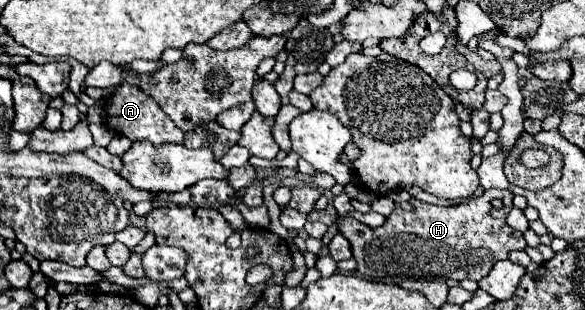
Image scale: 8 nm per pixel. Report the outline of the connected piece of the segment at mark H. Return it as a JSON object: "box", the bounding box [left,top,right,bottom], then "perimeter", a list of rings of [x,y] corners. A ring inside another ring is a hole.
{"box":[335,189,527,282],"perimeter":[[[488,189],[483,192],[483,196],[479,196],[479,198],[469,198],[467,202],[461,202],[461,204],[457,204],[457,206],[433,206],[433,204],[425,204],[425,202],[419,202],[419,200],[411,200],[413,210],[405,210],[405,208],[401,208],[401,206],[395,206],[395,210],[387,216],[387,222],[385,222],[381,228],[371,228],[371,226],[359,222],[359,220],[355,220],[355,218],[349,218],[349,216],[335,216],[335,222],[337,222],[339,232],[341,232],[341,234],[349,240],[349,244],[351,244],[353,258],[357,260],[357,272],[359,272],[361,276],[365,276],[365,278],[371,278],[371,280],[385,280],[385,278],[447,280],[447,278],[453,278],[453,280],[457,280],[457,282],[461,282],[461,280],[465,280],[465,278],[469,278],[469,280],[481,280],[485,274],[491,272],[491,268],[495,266],[495,262],[507,260],[507,256],[509,256],[511,250],[525,250],[525,246],[527,246],[525,240],[523,240],[523,234],[517,232],[517,230],[513,230],[513,228],[509,228],[509,226],[505,224],[505,216],[507,216],[509,210],[513,208],[513,196],[515,196],[515,194],[513,194],[511,190]],[[495,198],[501,198],[501,200],[503,200],[503,208],[495,208],[495,206],[491,204]]]}

